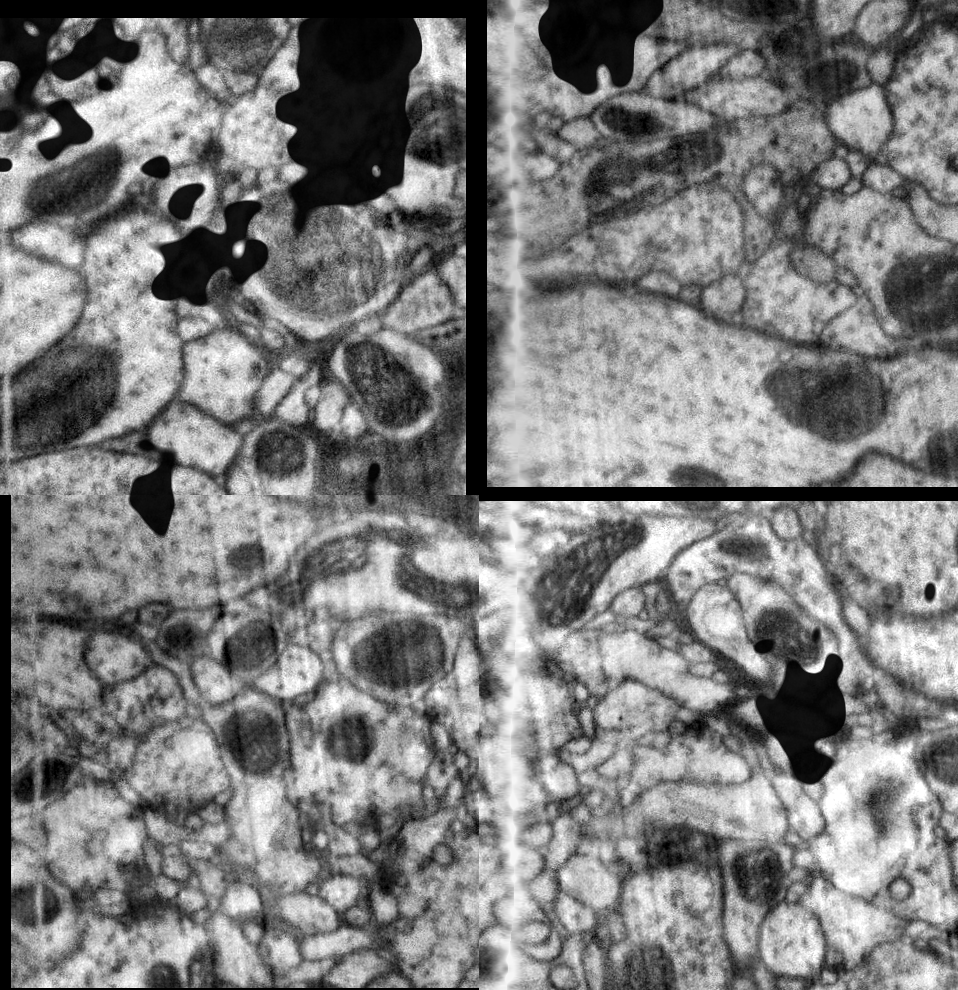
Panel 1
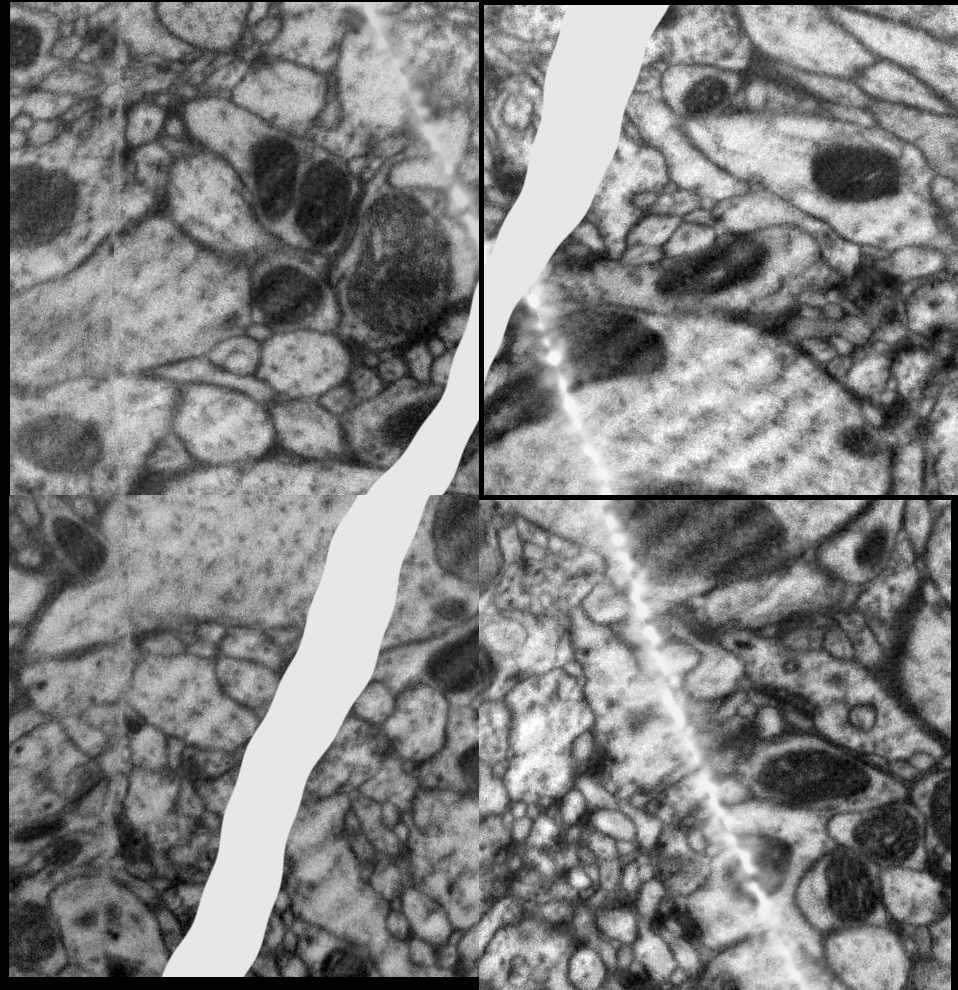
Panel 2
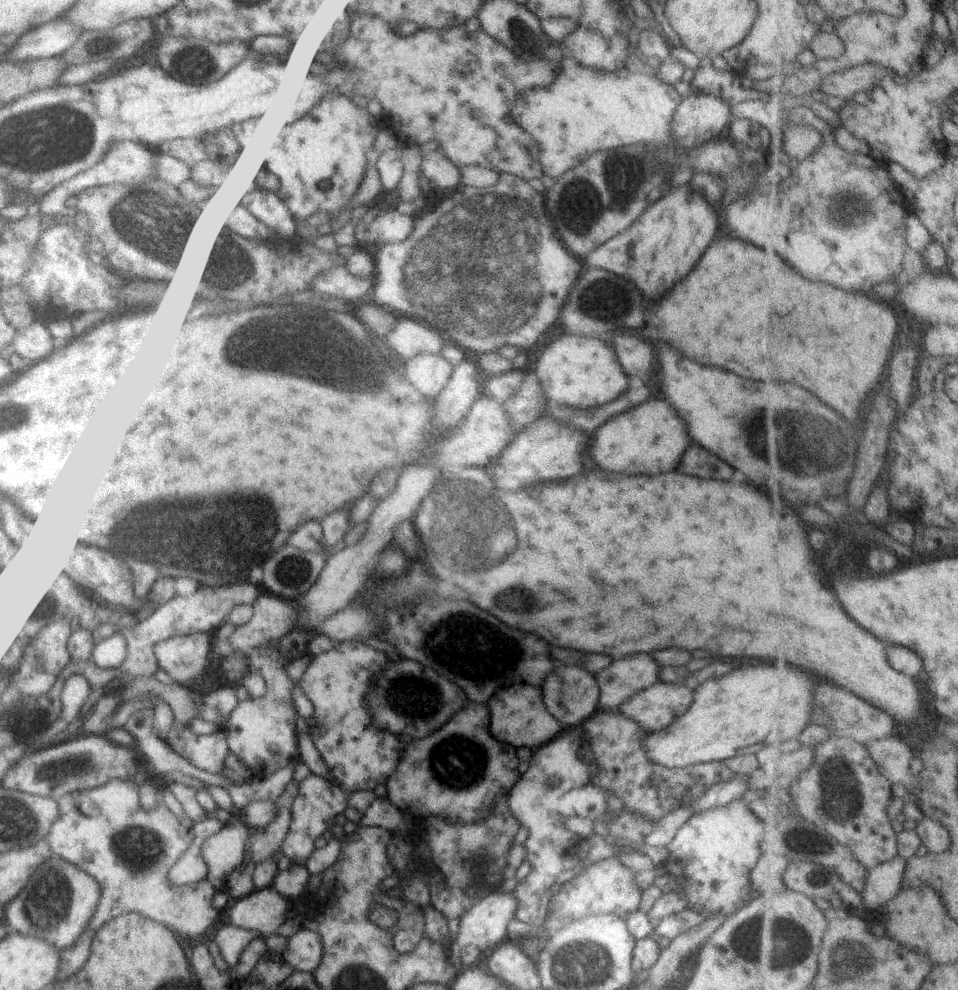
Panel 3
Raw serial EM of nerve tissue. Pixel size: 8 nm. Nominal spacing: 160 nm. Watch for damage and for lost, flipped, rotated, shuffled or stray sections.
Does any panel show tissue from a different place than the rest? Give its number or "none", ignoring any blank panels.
none

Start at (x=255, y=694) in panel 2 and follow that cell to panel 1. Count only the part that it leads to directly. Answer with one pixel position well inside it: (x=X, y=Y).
(x=116, y=659)

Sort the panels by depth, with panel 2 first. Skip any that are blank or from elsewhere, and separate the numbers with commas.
2, 3, 1

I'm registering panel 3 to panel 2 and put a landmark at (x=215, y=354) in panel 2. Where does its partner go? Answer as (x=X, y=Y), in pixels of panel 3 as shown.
(x=674, y=359)

